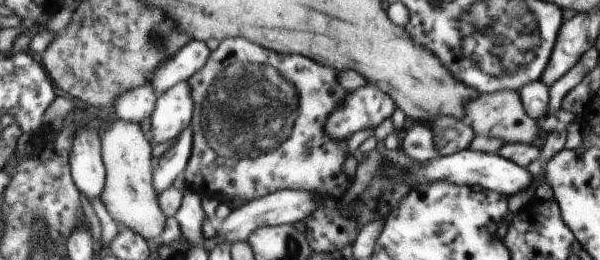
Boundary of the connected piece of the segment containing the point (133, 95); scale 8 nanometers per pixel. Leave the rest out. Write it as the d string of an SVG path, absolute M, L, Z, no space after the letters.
M151 86L137 87L132 91L125 91L117 95L113 102L113 113L118 119L139 124L144 117L149 117L157 96L151 91Z

